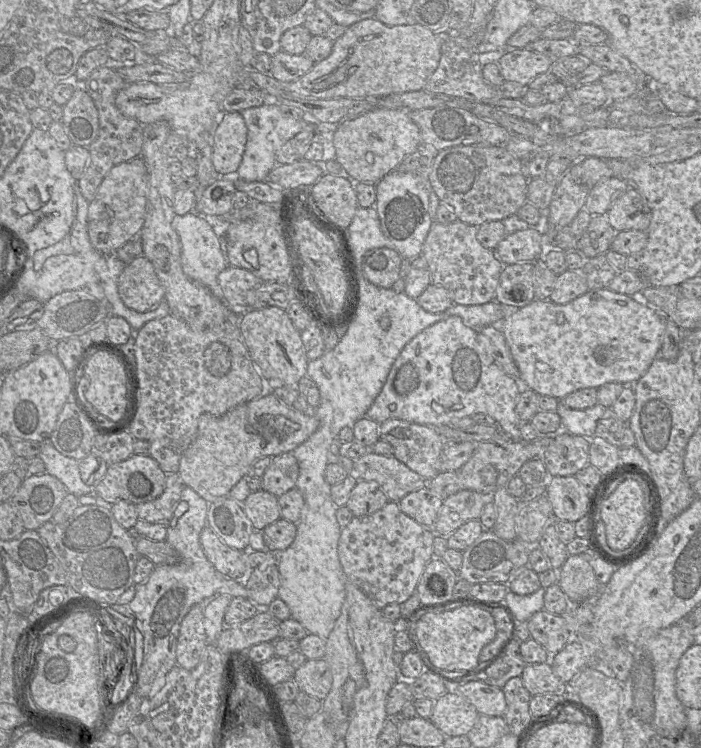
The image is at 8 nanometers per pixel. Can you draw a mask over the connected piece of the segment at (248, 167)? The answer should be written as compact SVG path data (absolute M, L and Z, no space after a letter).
M267 103L267 104L263 104L261 106L258 106L258 107L247 108L247 109L240 111L240 113L241 113L241 115L245 121L245 124L247 126L247 141L246 141L244 154L242 156L242 161L241 161L236 172L237 172L237 177L239 177L240 179L242 179L246 182L265 181L269 172L277 165L276 156L277 156L278 151L282 148L282 146L289 139L291 139L296 134L298 134L300 131L302 131L305 128L305 126L307 125L307 123L312 123L312 122L306 122L301 118L301 115L305 114L302 110L300 110L298 108L294 108L294 107L288 107L287 105L283 105L283 104L276 104L276 103Z

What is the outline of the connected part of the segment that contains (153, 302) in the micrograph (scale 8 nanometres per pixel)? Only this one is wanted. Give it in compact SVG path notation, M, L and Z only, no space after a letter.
M141 254L120 274L118 293L128 308L143 313L159 305L164 299L165 289L152 263Z

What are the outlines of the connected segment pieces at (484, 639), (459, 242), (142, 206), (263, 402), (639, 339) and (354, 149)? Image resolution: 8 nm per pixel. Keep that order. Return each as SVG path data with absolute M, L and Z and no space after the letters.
M462 606L455 610L427 613L415 625L417 651L426 668L439 671L445 676L455 676L481 666L479 655L496 635L495 619L487 609L476 606Z
M457 220L451 224L434 222L425 239L422 256L425 258L430 274L431 284L447 289L451 294L454 304L481 305L495 300L503 263L496 257L496 252L484 248L477 239L478 227Z
M140 156L110 169L88 205L87 230L95 250L102 254L115 254L119 247L139 235L145 220L147 188L147 169Z
M272 391L238 405L223 415L202 414L198 419L195 438L180 458L179 474L186 486L192 488L208 503L225 497L258 459L292 452L319 427L314 414L287 406Z
M609 288L589 290L567 304L534 300L519 308L498 325L519 370L519 382L541 396L563 400L585 388L599 388L617 382L625 386L636 383L659 356L665 326L656 310L638 296L616 293Z
M379 108L341 122L333 135L336 160L356 181L376 186L422 143L419 127L411 119L410 112Z

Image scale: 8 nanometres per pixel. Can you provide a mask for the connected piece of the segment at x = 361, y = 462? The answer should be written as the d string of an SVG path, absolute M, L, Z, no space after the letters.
M370 450L366 455L354 460L354 474L355 475L350 476L357 477L358 481L366 480L377 482L385 492L389 501L397 503L407 494L419 490L427 483L422 476L411 470L394 455L380 455L376 454L373 450Z

